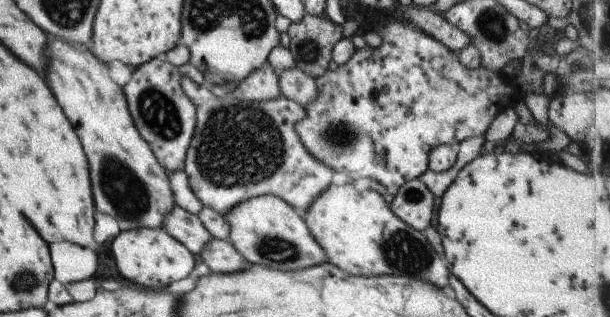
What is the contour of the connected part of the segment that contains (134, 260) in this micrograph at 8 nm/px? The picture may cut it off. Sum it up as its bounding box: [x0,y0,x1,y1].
[106,228,195,291]

